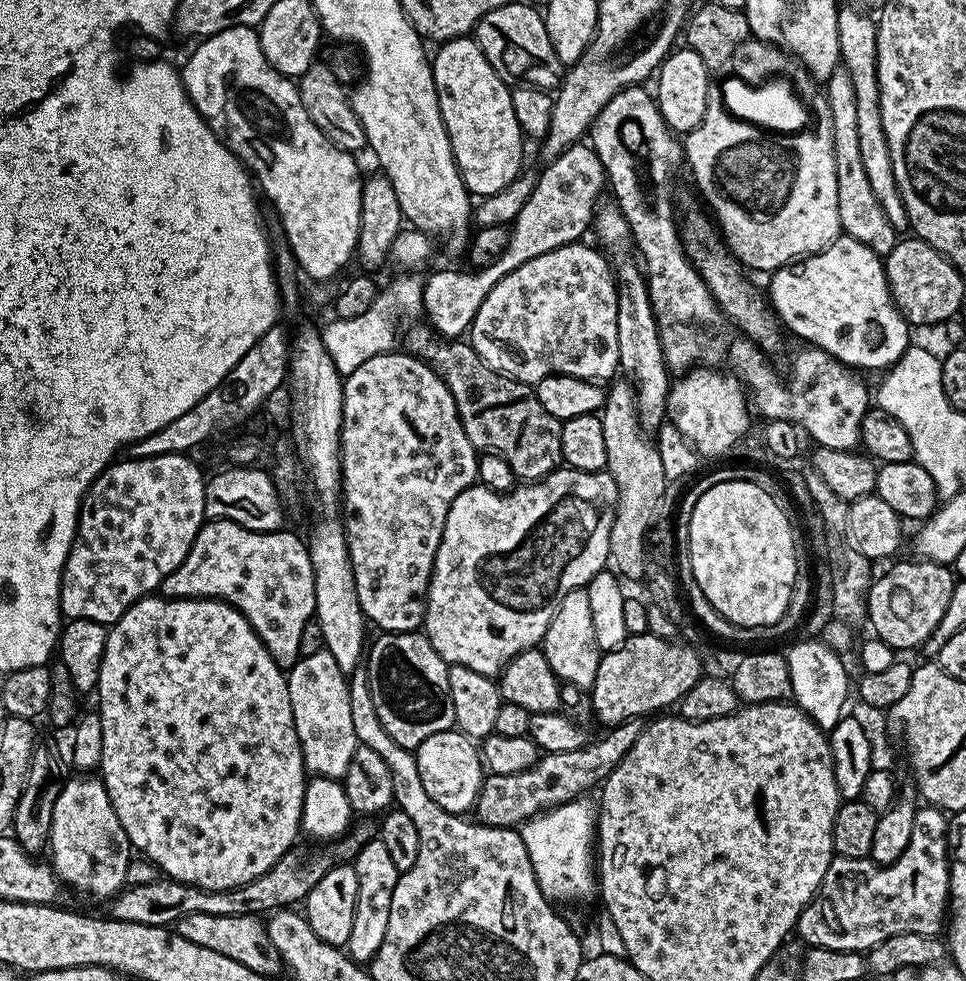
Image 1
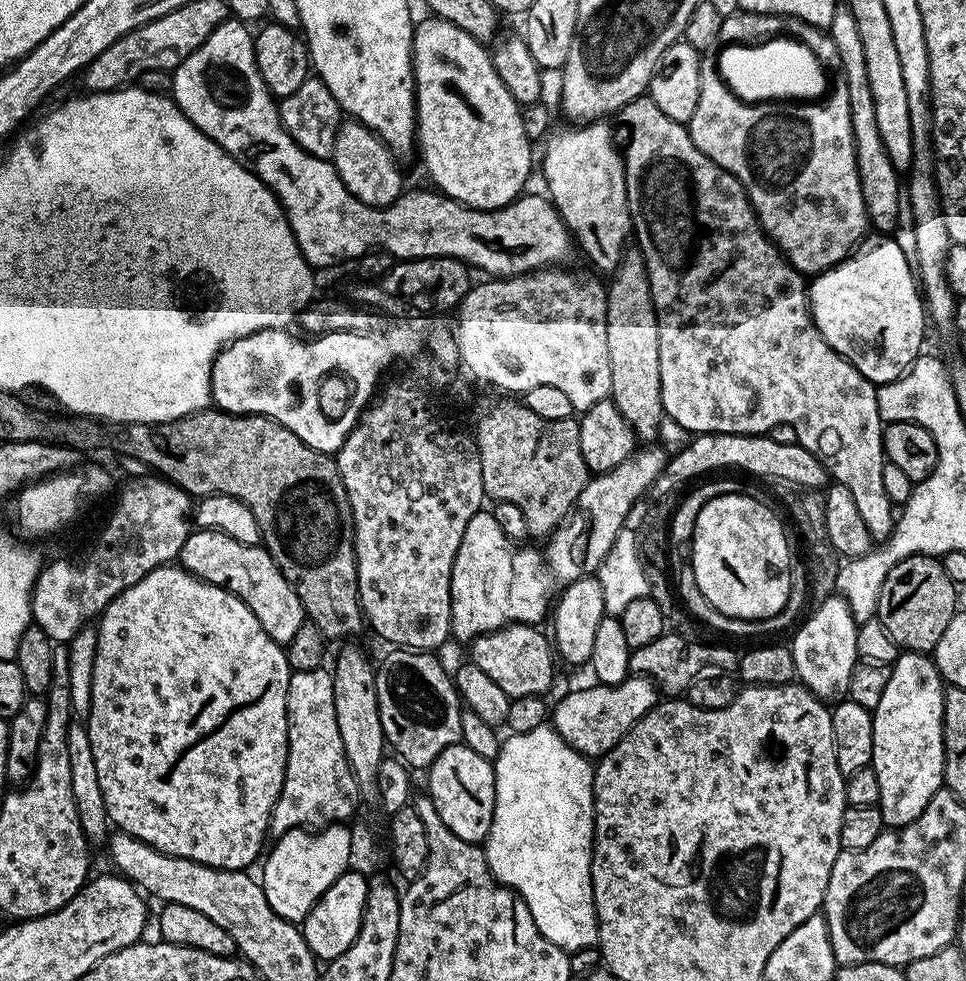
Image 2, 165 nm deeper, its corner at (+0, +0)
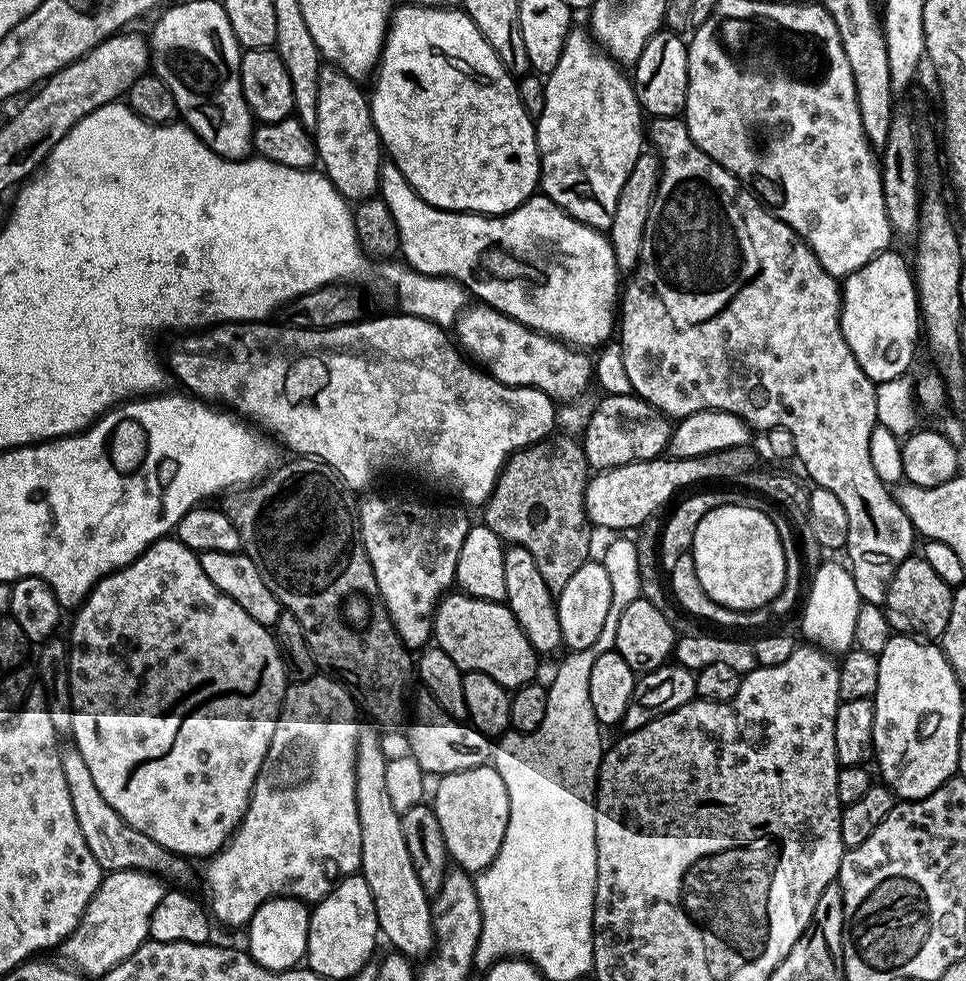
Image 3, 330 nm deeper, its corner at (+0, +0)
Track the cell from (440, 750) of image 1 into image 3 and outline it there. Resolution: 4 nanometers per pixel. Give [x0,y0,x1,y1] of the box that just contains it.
[430,763,510,874]

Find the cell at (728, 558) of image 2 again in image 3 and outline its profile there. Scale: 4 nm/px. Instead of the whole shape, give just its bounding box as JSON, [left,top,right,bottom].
[690,502,786,614]

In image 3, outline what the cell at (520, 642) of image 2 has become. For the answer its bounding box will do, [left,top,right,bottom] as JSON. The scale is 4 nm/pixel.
[432,590,538,690]

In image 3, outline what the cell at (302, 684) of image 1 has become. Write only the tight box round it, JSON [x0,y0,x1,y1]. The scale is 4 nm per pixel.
[207,674,362,929]

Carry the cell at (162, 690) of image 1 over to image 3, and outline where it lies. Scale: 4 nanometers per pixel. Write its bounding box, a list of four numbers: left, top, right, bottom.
[68,538,284,858]

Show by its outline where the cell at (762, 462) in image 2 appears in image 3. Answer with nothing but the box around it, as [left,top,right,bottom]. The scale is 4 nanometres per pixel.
[584,448,748,530]

